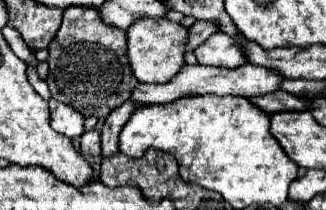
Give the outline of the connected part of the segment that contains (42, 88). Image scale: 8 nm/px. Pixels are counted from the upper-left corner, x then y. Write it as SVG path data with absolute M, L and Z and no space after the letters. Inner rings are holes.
M30 66L30 68L28 68L28 80L30 80L30 84L34 86L34 90L36 90L44 100L50 100L50 98L52 98L50 90L48 90L48 84L46 84L44 80L38 78L38 74L36 74L36 66Z

